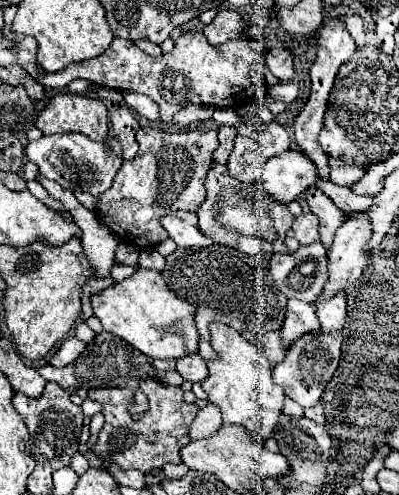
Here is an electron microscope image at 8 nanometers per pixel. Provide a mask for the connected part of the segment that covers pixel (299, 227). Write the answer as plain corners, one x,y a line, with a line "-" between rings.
301,213
299,217
295,217
293,221
293,233
295,233
295,239
301,243
301,245
311,245
311,243
317,243
321,237
319,237
319,223
317,223
317,217
313,213

